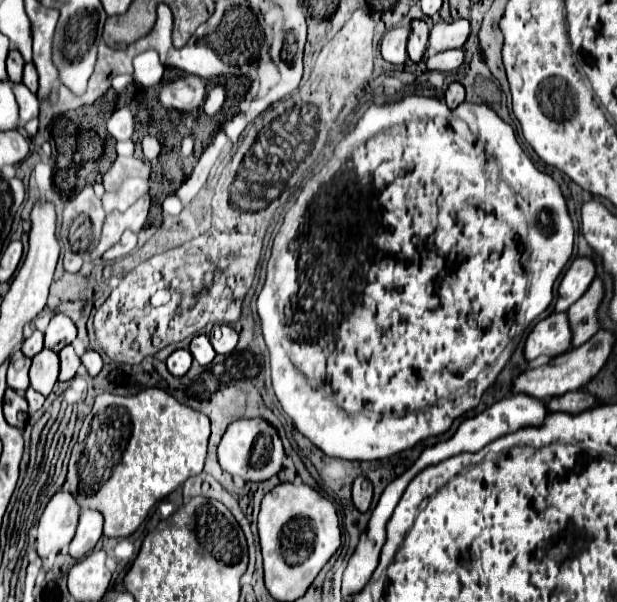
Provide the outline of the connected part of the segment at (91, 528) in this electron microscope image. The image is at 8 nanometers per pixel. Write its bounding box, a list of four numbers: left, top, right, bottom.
[69,509,103,559]

